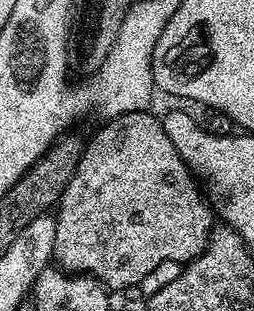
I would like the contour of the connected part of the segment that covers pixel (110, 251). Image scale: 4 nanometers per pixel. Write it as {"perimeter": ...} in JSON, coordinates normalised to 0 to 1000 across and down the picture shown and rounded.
{"perimeter":[[[598,357],[559,363],[500,363],[476,376],[445,376],[406,392],[409,405],[366,434],[331,469],[331,495],[315,502],[307,537],[260,588],[252,624],[236,630],[236,656],[213,675],[220,704],[220,752],[213,756],[213,807],[205,810],[217,849],[248,865],[256,878],[323,878],[378,894],[398,916],[429,932],[504,929],[547,920],[551,904],[587,884],[622,846],[654,836],[693,836],[713,846],[736,846],[772,830],[811,791],[819,768],[835,759],[843,733],[843,675],[827,656],[823,637],[795,617],[776,572],[764,566],[736,524],[717,511],[717,498],[669,460],[669,434],[654,434],[646,392],[626,373],[610,376]]]}

